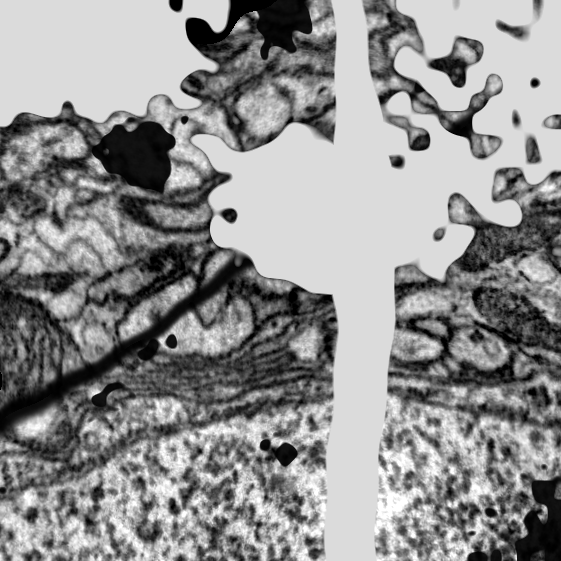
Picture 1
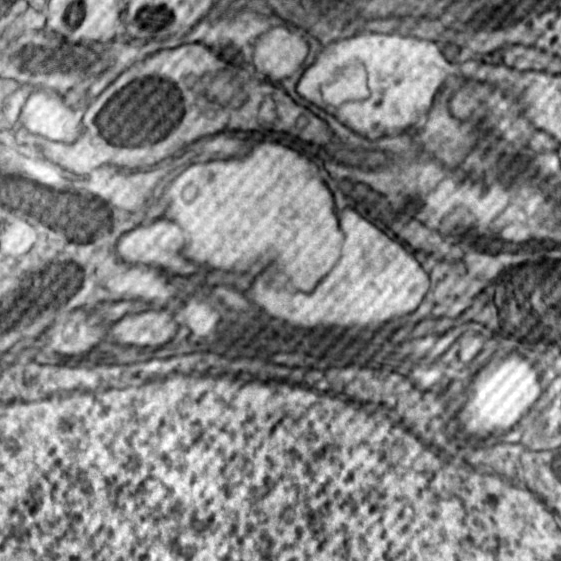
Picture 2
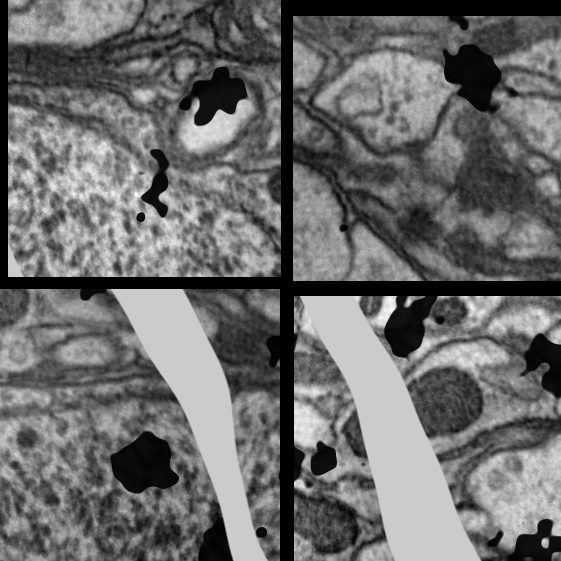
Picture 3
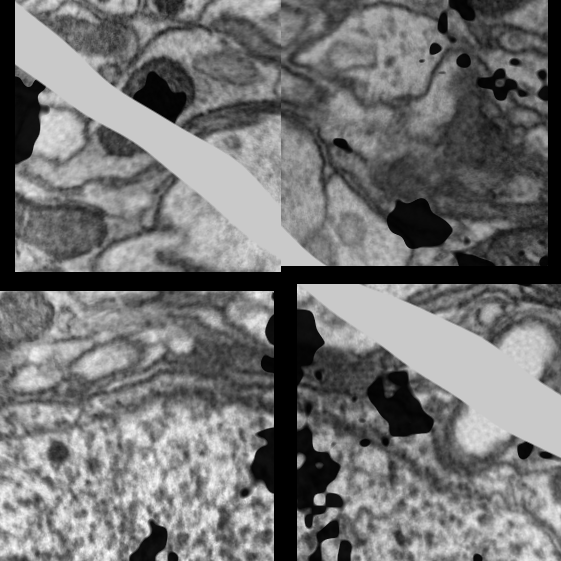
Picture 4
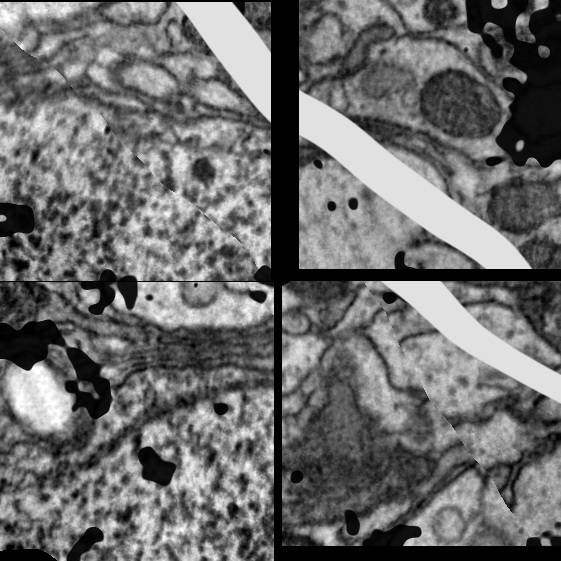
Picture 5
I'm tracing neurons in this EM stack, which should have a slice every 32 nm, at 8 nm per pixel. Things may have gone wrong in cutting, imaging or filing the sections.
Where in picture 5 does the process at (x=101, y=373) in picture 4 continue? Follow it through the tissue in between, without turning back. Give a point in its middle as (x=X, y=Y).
(x=156, y=82)

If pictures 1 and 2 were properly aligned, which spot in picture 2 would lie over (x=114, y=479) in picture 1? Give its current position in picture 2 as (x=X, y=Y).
(x=410, y=458)

